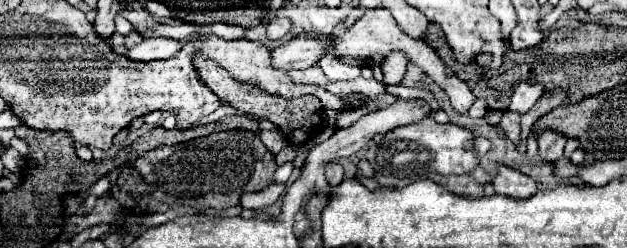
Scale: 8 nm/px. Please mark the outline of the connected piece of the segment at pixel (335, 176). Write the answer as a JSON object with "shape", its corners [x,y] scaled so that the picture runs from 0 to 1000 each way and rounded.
{"shape":[[[523,657],[517,706],[520,706],[520,730],[523,730],[530,754],[536,754],[536,746],[542,746],[542,738],[549,730],[549,681],[545,681],[542,657]]]}

